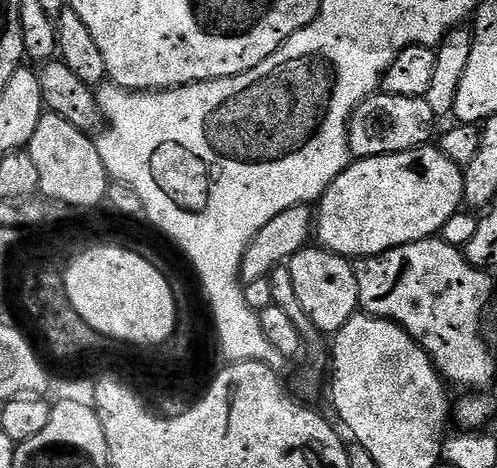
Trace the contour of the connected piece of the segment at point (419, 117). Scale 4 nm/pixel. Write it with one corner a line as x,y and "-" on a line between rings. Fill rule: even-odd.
380,91
371,97
367,97
357,109
352,112
348,120
348,152
353,158
385,157
391,153
401,153
418,149
421,145
427,145
433,140
432,124
437,124
437,117
430,111
430,103
423,97
403,97
402,95
390,95

